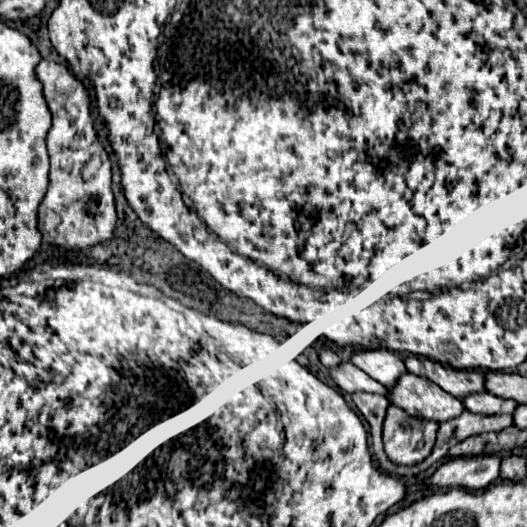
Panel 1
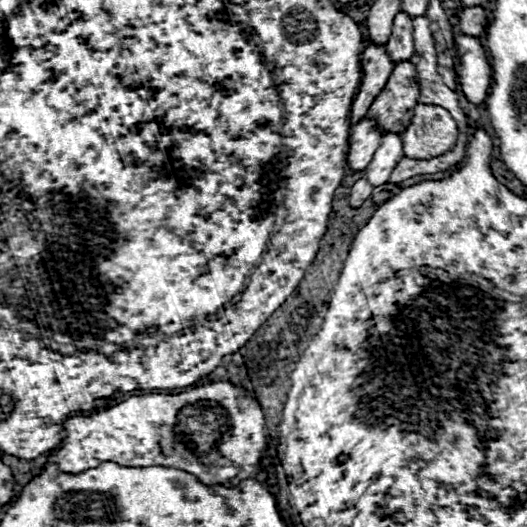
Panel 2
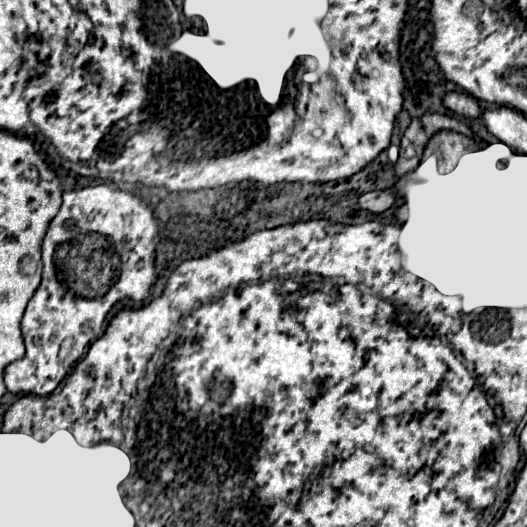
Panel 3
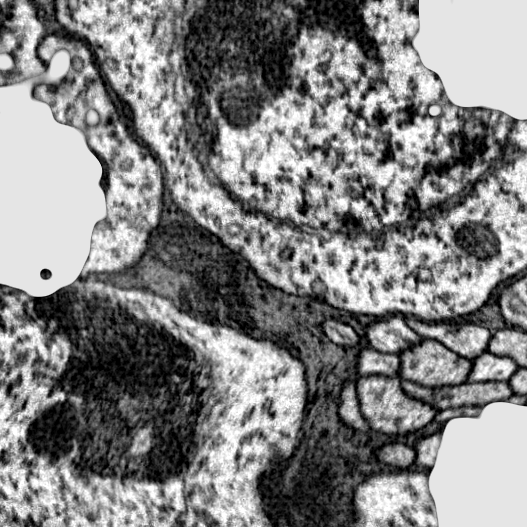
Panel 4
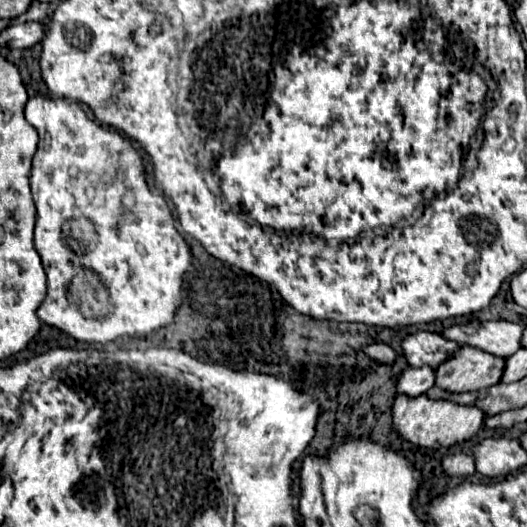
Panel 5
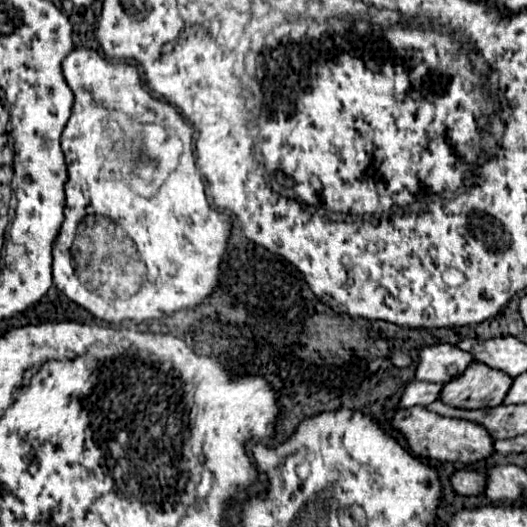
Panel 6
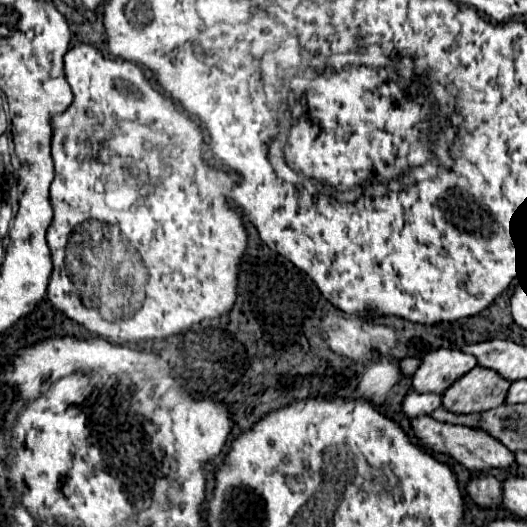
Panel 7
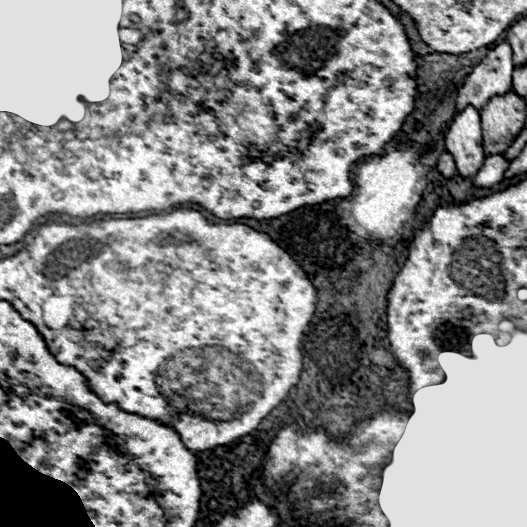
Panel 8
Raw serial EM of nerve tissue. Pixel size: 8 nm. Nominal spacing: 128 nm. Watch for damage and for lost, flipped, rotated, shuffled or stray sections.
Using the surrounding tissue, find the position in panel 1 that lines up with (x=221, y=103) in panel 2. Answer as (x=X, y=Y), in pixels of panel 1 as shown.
(x=417, y=206)

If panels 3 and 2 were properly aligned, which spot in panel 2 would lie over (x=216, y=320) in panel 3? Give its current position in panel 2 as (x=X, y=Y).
(x=194, y=287)

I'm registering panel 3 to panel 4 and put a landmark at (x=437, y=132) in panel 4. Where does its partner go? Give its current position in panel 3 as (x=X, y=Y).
(x=413, y=425)

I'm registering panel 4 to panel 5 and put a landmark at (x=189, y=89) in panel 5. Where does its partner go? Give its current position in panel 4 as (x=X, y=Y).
(x=206, y=47)

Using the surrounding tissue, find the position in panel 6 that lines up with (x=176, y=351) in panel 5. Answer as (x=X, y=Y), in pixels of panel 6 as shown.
(x=181, y=327)

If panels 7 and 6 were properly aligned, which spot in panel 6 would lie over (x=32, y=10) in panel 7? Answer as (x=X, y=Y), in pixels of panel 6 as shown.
(x=37, y=5)

